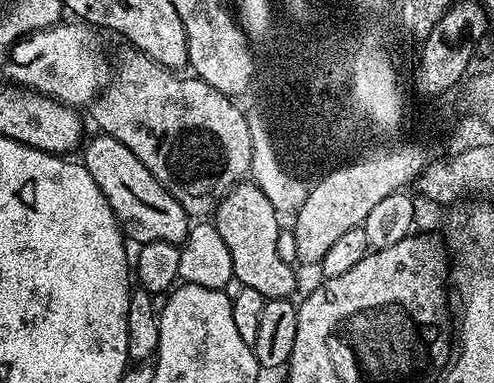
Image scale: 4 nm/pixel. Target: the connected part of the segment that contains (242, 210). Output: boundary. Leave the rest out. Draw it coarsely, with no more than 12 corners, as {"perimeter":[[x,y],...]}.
{"perimeter":[[248,179],[214,214],[233,278],[288,299],[296,269],[278,257],[274,203]]}

